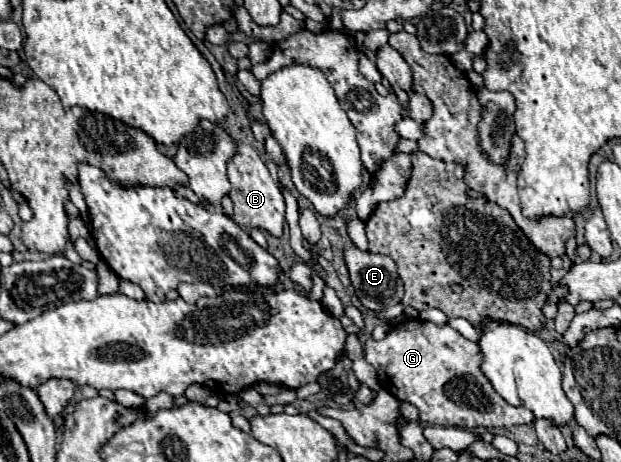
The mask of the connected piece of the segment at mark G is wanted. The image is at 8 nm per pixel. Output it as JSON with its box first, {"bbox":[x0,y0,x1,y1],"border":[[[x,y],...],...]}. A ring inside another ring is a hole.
{"bbox":[364,318,534,428],"border":[[[404,318],[398,326],[390,328],[382,340],[374,340],[372,336],[364,344],[366,362],[372,364],[378,372],[380,386],[394,394],[400,402],[408,402],[418,408],[420,420],[432,426],[458,426],[458,428],[514,428],[520,424],[532,424],[534,414],[526,406],[510,406],[490,384],[490,380],[482,374],[478,366],[478,344],[466,340],[448,324],[424,322],[418,318]]]}

